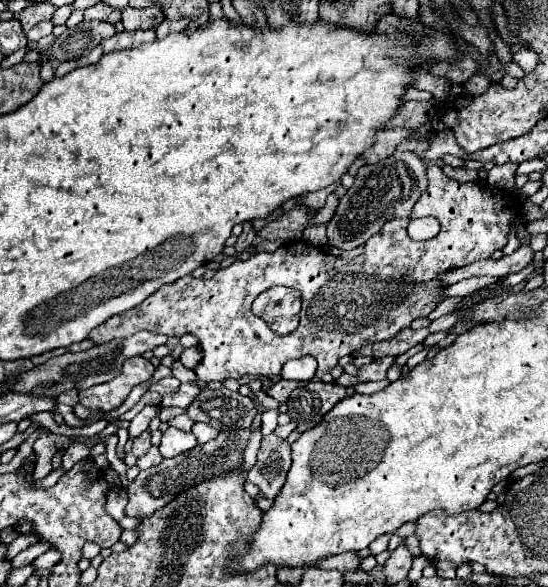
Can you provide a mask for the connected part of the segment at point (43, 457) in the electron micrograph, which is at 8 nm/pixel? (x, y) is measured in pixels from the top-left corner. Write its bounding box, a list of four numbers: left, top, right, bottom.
[33,428,70,481]

